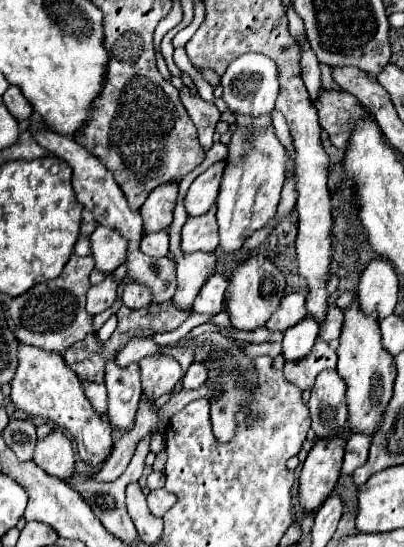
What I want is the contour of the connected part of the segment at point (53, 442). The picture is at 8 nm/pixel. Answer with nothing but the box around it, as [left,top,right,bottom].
[33,431,73,479]

